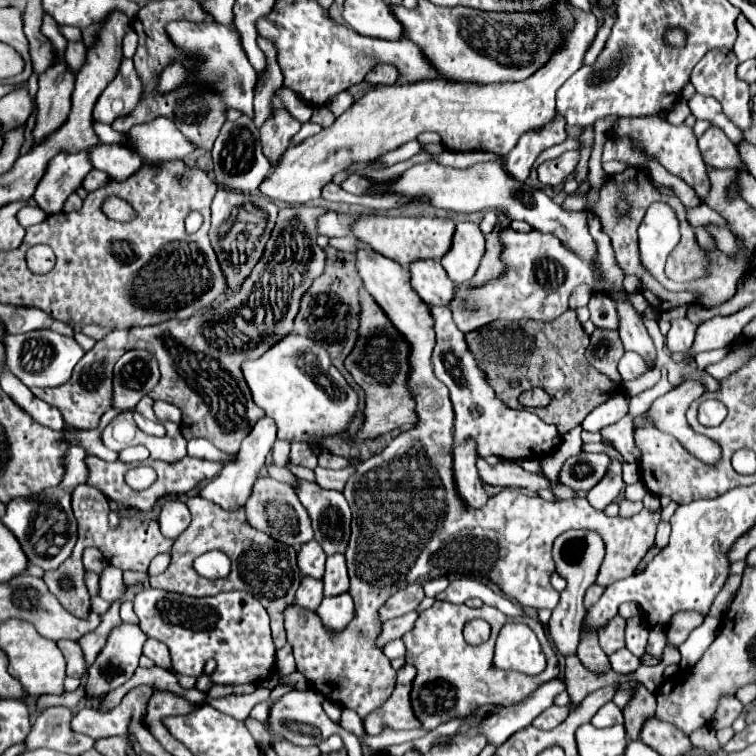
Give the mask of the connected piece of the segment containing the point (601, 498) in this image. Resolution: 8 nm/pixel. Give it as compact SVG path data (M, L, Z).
M611 461L609 465L609 471L605 475L605 479L601 479L601 483L597 483L589 495L587 495L587 501L591 503L593 509L599 509L603 511L609 503L613 503L619 495L621 495L621 489L623 489L623 481L621 481L621 465L619 461Z

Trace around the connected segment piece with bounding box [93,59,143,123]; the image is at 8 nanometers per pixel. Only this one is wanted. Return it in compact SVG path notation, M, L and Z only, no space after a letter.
M123 59L115 79L99 95L93 117L101 123L113 123L117 117L129 115L143 97L143 83L133 67L133 59Z

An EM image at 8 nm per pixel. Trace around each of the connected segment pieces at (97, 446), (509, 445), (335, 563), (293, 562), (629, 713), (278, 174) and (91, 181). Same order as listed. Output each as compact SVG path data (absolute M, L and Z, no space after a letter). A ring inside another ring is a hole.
M109 409L109 411L101 417L101 423L99 423L97 429L93 429L93 431L77 431L77 433L65 431L65 437L69 439L71 445L83 445L89 455L97 455L97 457L101 457L101 459L105 459L105 461L117 461L117 453L111 451L111 449L107 449L107 447L101 443L101 431L105 429L105 425L107 425L115 415L119 415L119 411Z
M431 307L431 315L435 319L437 345L433 349L433 369L439 381L449 387L453 409L455 409L455 445L461 439L473 437L477 439L479 457L497 455L503 459L537 459L551 455L561 445L561 433L555 425L541 421L535 413L527 409L511 409L507 407L493 391L487 381L487 375L475 363L471 355L465 333L457 329L449 307Z
M335 553L335 555L327 557L323 583L325 583L325 597L333 597L333 595L341 595L341 593L349 591L349 577L347 577L343 553Z
M196 495L187 499L187 507L191 511L191 525L177 537L173 551L171 551L171 565L165 573L151 577L151 587L159 587L165 591L177 591L183 595L193 597L209 597L217 595L221 591L249 591L255 595L265 611L271 617L271 635L277 649L285 645L285 627L281 619L281 611L289 607L289 603L295 601L295 591L301 583L301 573L297 567L297 551L291 545L279 543L271 539L267 533L253 529L247 523L245 507L239 507L237 511L225 511L219 505ZM209 549L221 549L229 555L233 567L231 573L225 579L205 579L195 573L193 561L207 553Z
M639 685L635 689L635 697L623 709L623 715L625 715L625 729L629 735L629 741L635 741L639 737L643 723L655 717L655 695L647 691L643 685Z
M571 7L577 23L575 31L569 37L569 43L553 55L553 59L541 67L541 71L533 73L523 83L493 83L493 85L475 85L475 83L463 83L463 81L429 81L429 83L405 83L405 85L387 85L387 87L373 87L369 89L357 103L351 105L341 117L335 119L335 123L321 133L305 139L299 145L291 145L289 151L281 157L281 163L271 169L271 173L263 179L259 185L261 193L287 201L291 205L301 205L313 201L313 197L321 195L323 185L331 183L333 175L339 171L345 171L349 165L357 161L375 161L379 155L397 149L399 145L417 139L423 131L437 131L443 139L443 147L447 151L493 151L497 155L507 155L519 141L519 137L527 131L539 131L547 123L555 119L555 91L561 87L565 79L569 79L581 65L583 57L593 43L597 35L597 17L587 15L575 7Z
M93 169L93 171L85 177L83 187L85 187L87 191L95 191L95 189L99 189L99 187L105 187L109 181L111 181L111 177L109 177L105 171Z

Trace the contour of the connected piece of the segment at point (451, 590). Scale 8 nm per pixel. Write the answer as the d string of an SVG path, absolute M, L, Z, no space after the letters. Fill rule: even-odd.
M471 577L453 579L449 583L449 587L437 595L439 601L451 601L451 603L465 603L471 597L479 597L485 605L493 605L495 609L503 611L507 617L523 617L525 615L521 605L509 601L507 597L489 589L485 583L479 583L477 579L471 579Z

